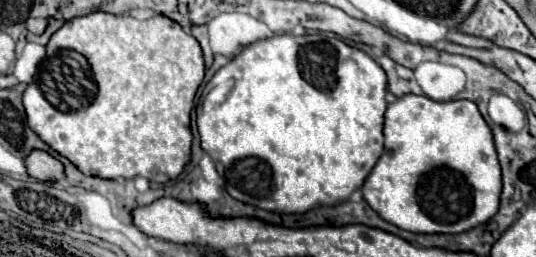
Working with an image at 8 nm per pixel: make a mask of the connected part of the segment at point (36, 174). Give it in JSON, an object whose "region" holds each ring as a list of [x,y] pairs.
{"region":[[[32,150],[24,158],[24,164],[26,164],[26,172],[36,180],[48,182],[48,180],[62,180],[64,178],[62,164],[44,150]]]}

